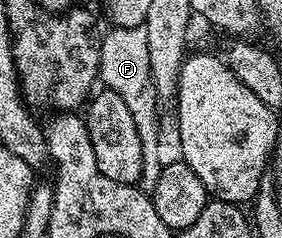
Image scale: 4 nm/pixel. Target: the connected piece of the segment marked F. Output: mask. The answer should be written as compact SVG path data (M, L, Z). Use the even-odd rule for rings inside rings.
M144 27L110 28L106 37L100 38L101 71L99 81L102 86L123 98L123 103L131 111L135 131L139 131L139 143L143 143L143 171L140 188L152 191L159 183L163 158L161 158L161 133L157 130L157 105L159 98L152 81L150 52L148 51L147 31Z

